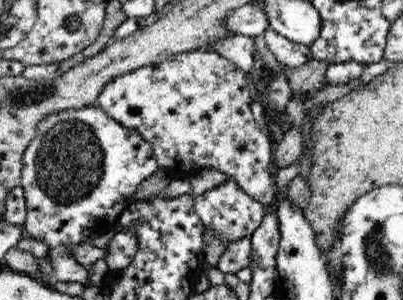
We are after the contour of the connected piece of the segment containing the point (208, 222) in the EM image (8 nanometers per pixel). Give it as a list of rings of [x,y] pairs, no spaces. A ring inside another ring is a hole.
[[[234,179],[226,180],[224,184],[216,186],[214,190],[208,190],[205,194],[198,195],[193,207],[203,222],[203,228],[212,229],[212,233],[218,239],[224,239],[224,241],[228,241],[228,244],[239,238],[250,237],[265,216],[264,204],[250,198]]]

